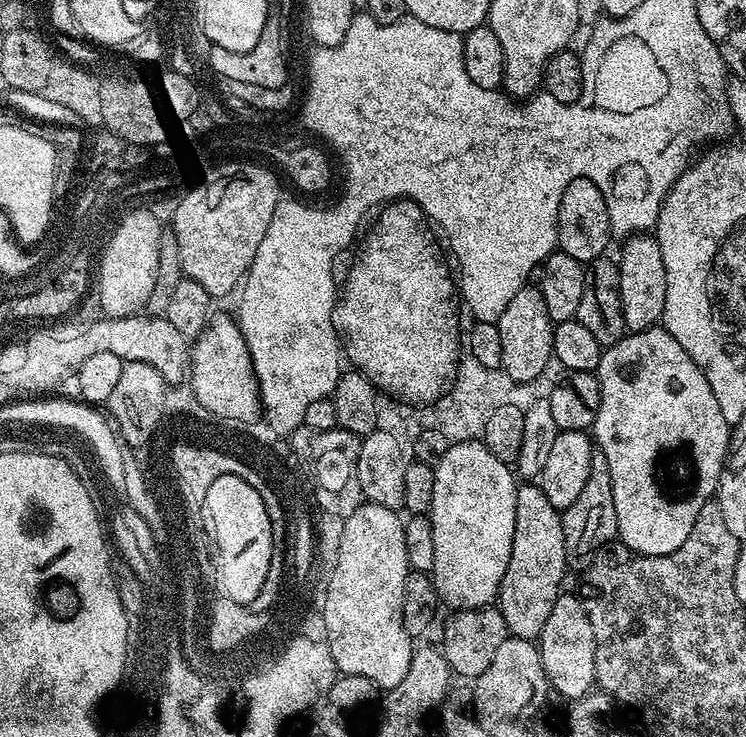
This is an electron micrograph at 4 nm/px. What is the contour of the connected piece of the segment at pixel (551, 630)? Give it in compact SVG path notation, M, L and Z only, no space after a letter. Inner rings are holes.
M562 594L557 598L546 617L546 626L540 631L538 647L544 672L555 695L557 692L565 696L566 701L573 702L593 691L596 682L594 626L590 626L590 614L586 614L586 606L579 595Z

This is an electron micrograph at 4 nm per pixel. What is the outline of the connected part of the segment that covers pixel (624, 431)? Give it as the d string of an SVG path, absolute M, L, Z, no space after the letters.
M662 326L647 328L641 332L628 332L618 342L607 345L595 373L600 379L600 405L590 432L594 437L595 447L602 454L606 454L606 466L610 466L610 480L614 482L614 514L619 543L643 556L670 554L678 550L678 546L686 542L690 530L694 530L698 510L702 510L702 506L706 506L706 502L715 497L716 487L720 485L720 475L724 469L724 459L728 456L730 426L726 418L722 418L722 410L714 398L714 390L710 390L710 382L706 382L704 371L696 365L694 358L690 358L690 354L686 354L686 350L682 350L678 338L671 336Z

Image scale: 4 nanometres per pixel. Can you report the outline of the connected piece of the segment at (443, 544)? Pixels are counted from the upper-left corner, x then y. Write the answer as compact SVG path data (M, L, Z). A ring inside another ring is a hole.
M461 440L449 443L446 454L435 461L434 498L430 519L434 526L434 566L431 578L449 609L483 608L491 605L500 595L500 583L510 562L514 542L514 502L518 487L513 469L494 458L492 451L480 440Z

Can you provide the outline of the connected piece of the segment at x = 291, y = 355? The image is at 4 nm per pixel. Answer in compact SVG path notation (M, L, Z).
M282 198L276 209L278 214L274 214L274 222L270 222L266 238L262 238L258 246L260 252L254 254L254 262L250 269L251 279L260 280L264 289L261 292L251 292L247 286L239 289L238 323L240 333L248 343L252 365L256 368L263 419L268 419L268 424L277 432L277 437L288 438L297 427L303 425L310 402L331 397L342 375L342 341L332 337L332 327L329 324L329 308L332 303L329 264L333 253L344 245L344 239L338 234L335 206L315 208L314 205L303 204L300 200Z

